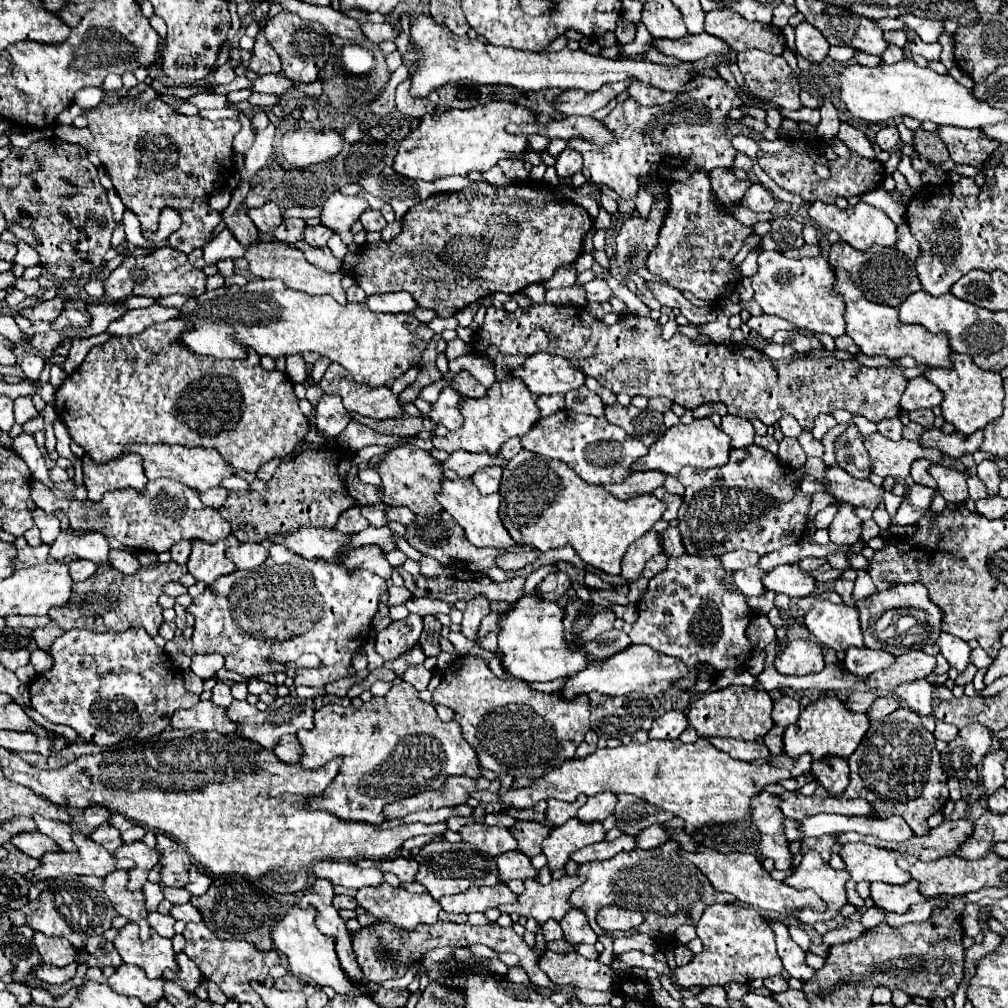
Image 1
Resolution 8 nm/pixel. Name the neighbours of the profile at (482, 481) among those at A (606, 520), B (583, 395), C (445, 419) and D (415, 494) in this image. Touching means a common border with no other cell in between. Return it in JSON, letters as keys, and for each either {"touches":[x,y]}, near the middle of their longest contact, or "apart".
{"A":{"touches":[500,479]},"B":"apart","C":"apart","D":"apart"}

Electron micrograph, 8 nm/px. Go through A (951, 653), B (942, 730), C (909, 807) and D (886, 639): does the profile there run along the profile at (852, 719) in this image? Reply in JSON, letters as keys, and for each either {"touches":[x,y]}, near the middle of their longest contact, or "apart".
{"A":"apart","B":"apart","C":{"touches":[860,740]},"D":"apart"}

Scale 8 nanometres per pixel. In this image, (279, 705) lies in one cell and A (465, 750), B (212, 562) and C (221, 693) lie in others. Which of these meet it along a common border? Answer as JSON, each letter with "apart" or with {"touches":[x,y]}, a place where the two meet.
{"A":{"touches":[312,723]},"B":"apart","C":"apart"}

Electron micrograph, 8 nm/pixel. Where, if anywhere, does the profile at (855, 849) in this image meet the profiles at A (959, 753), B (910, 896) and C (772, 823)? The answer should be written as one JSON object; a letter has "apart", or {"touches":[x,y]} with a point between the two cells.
{"A":"apart","B":{"touches":[891,883]},"C":"apart"}

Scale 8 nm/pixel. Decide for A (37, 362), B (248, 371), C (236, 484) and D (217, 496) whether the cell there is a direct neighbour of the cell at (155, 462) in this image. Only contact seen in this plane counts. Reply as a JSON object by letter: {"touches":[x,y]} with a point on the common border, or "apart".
{"A":"apart","B":{"touches":[184,446]},"C":{"touches":[225,478]},"D":{"touches":[209,489]}}

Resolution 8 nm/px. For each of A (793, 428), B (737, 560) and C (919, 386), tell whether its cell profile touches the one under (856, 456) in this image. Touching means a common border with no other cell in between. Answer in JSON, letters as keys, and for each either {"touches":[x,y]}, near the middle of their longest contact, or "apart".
{"A":"apart","B":"apart","C":"apart"}

